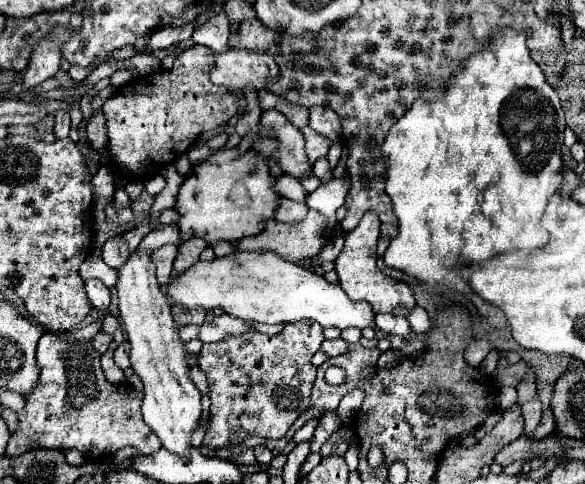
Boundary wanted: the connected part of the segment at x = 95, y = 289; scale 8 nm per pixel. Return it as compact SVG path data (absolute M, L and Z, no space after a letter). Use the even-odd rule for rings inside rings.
M98 279L86 281L84 287L86 287L86 293L88 293L88 299L90 299L92 307L98 309L98 311L106 311L108 305L110 305L110 289Z

